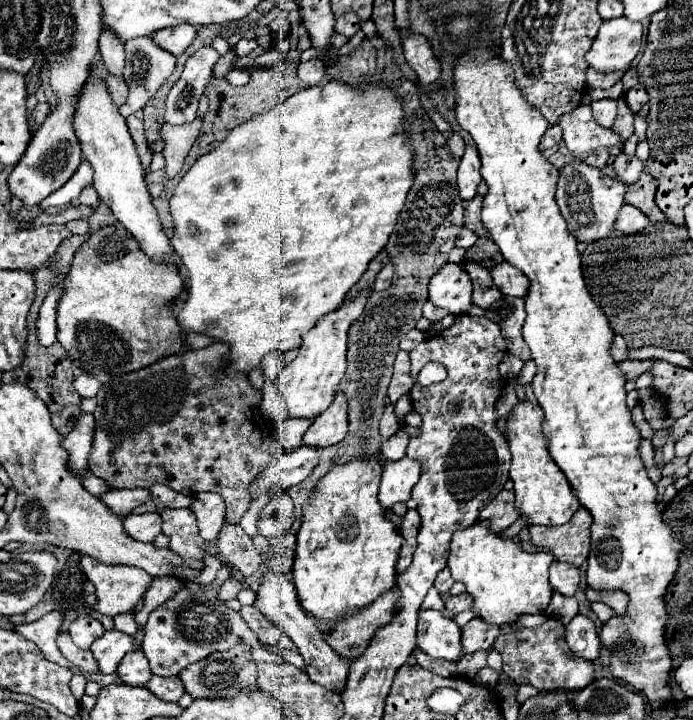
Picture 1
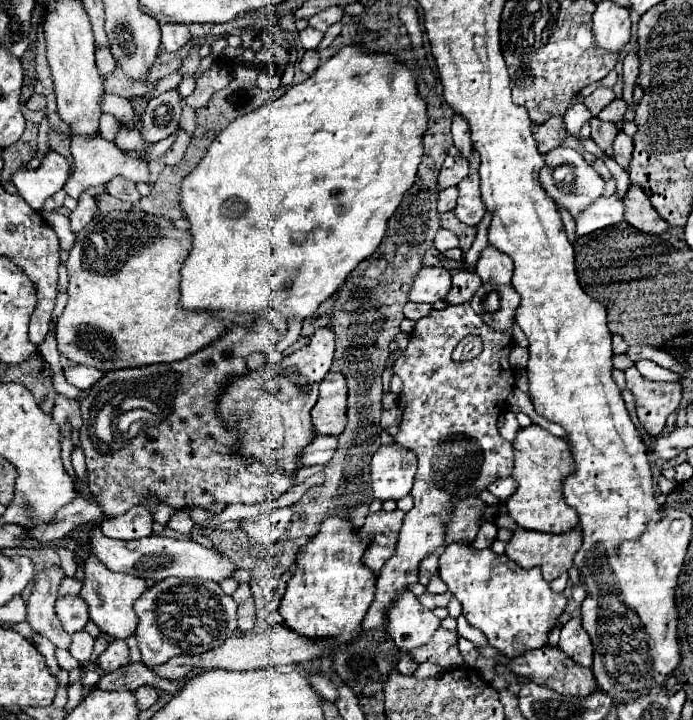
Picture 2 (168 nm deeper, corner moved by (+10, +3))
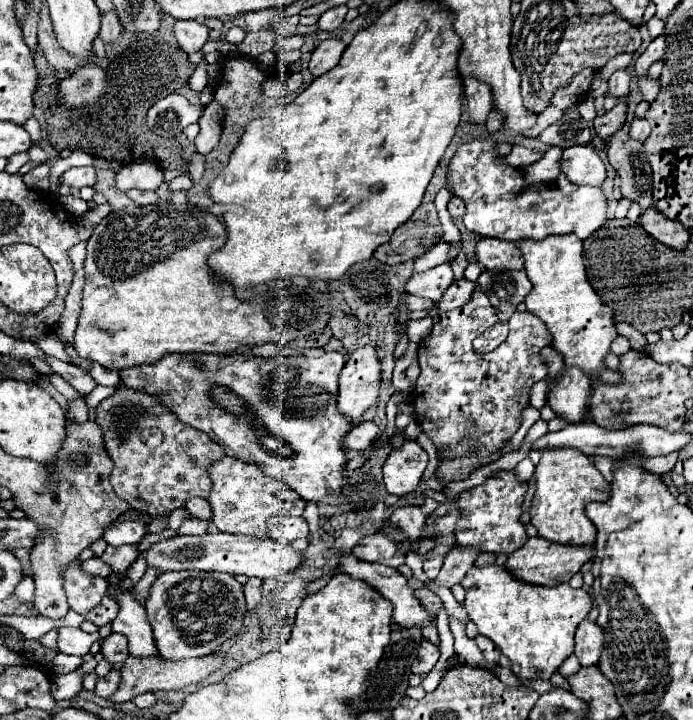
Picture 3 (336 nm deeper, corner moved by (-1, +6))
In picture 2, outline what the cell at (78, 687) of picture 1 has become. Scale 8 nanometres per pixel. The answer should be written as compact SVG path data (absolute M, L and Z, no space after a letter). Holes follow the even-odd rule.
M57 649L57 661L59 661L59 665L61 665L63 669L67 669L67 671L73 671L73 669L79 669L79 667L81 667L79 661L73 659L69 651L61 651L61 649Z

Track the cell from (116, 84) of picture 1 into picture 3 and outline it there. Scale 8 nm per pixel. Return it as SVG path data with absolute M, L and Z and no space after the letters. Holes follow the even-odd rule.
M114 10L110 12L100 12L100 18L102 18L102 26L100 26L100 36L104 42L116 42L118 40L118 34L122 30L122 24L116 16Z

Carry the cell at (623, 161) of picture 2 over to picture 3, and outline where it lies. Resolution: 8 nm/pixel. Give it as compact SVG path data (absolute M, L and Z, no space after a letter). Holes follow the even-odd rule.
M634 118L634 122L630 124L630 134L632 138L644 142L650 136L650 124L646 118Z

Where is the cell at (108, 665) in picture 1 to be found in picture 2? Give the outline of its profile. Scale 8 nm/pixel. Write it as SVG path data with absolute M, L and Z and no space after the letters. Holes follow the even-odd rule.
M87 631L75 633L71 639L73 639L73 641L71 641L71 647L69 647L69 653L71 653L79 663L91 663L95 639L93 639Z

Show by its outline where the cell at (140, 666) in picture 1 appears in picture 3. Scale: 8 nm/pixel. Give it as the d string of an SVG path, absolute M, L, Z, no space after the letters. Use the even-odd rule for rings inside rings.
M112 632L108 638L102 640L100 654L114 666L120 666L128 658L128 642L122 634Z

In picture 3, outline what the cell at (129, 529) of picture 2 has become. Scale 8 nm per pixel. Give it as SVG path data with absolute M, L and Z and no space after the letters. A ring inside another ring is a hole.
M124 520L124 522L112 522L104 528L102 538L110 546L122 546L122 544L136 544L146 534L146 524L140 520Z

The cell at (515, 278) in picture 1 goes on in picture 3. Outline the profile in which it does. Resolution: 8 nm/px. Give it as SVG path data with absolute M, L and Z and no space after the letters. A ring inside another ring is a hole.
M480 238L476 244L476 260L484 268L506 268L506 270L522 270L524 268L524 258L516 242L504 242L504 240L494 240L494 238Z

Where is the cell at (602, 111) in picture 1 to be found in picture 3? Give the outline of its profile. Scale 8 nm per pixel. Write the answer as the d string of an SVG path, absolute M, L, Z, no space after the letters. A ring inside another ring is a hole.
M616 70L612 76L610 76L610 82L608 82L608 92L614 94L616 98L626 98L628 94L628 88L630 88L630 72L628 70Z

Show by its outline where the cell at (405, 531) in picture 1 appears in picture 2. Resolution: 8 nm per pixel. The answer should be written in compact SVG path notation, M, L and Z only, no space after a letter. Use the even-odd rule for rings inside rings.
M381 509L377 513L367 515L365 525L359 529L361 537L373 535L373 541L369 541L367 553L363 557L363 563L369 569L373 569L375 573L385 565L385 561L389 557L393 557L393 551L397 547L397 533L403 525L403 517L405 517L405 513L399 509L395 509L391 513Z

